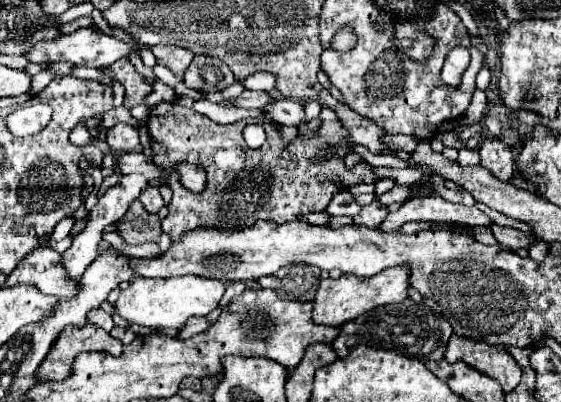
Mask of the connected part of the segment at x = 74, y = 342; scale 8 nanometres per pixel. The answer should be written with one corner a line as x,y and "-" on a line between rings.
87,324
83,328
65,328
51,346
43,364
35,370
37,380
61,382
71,374
71,364
79,352
107,352
119,356
123,344
109,336
105,330

